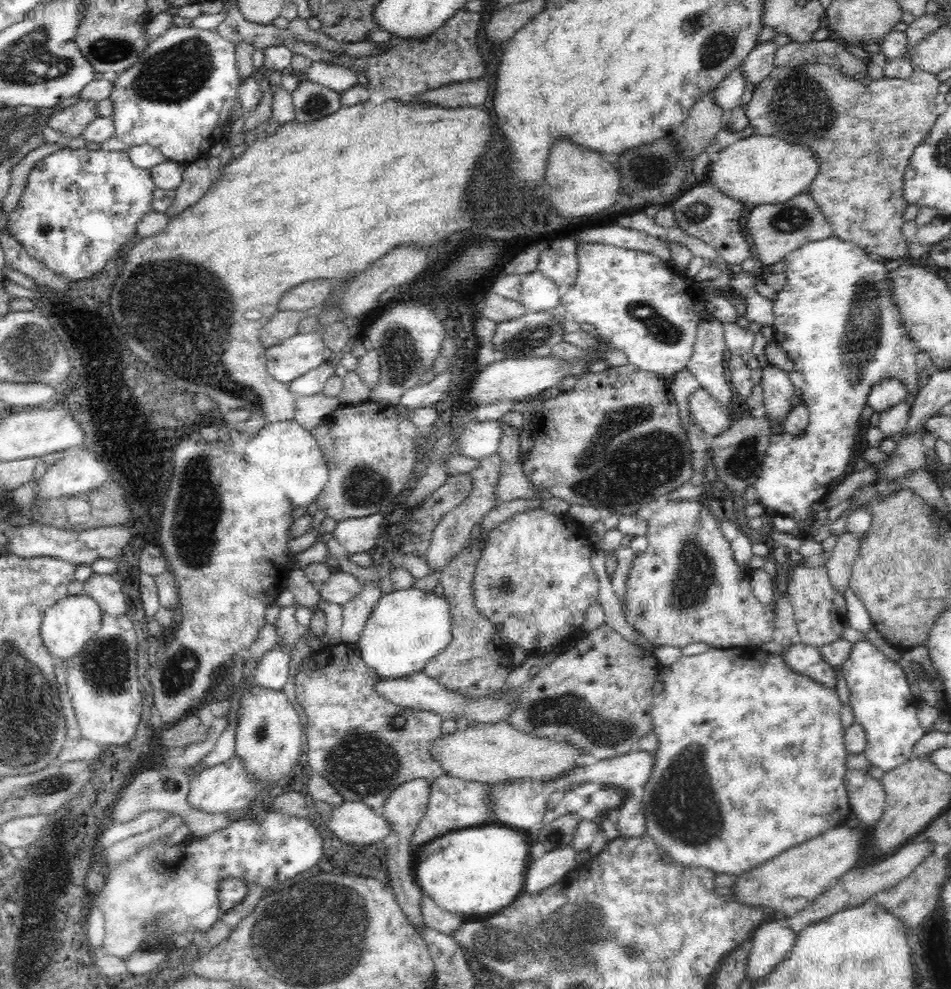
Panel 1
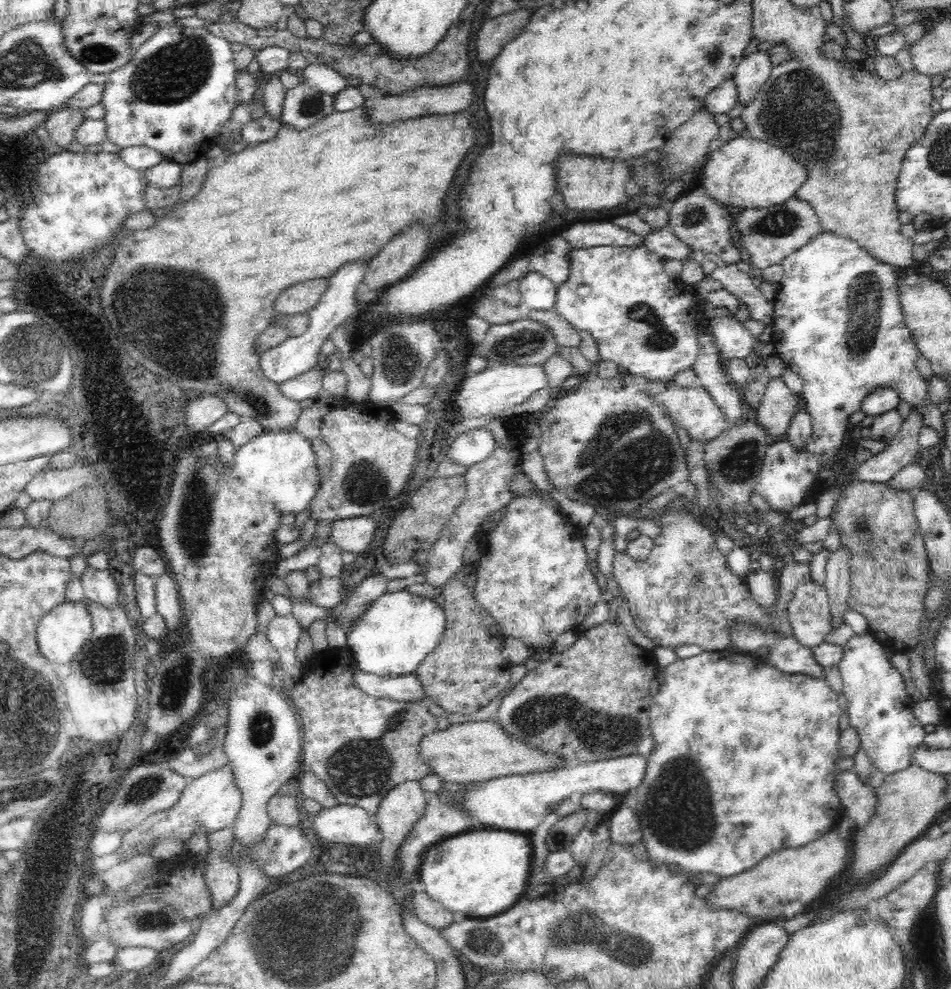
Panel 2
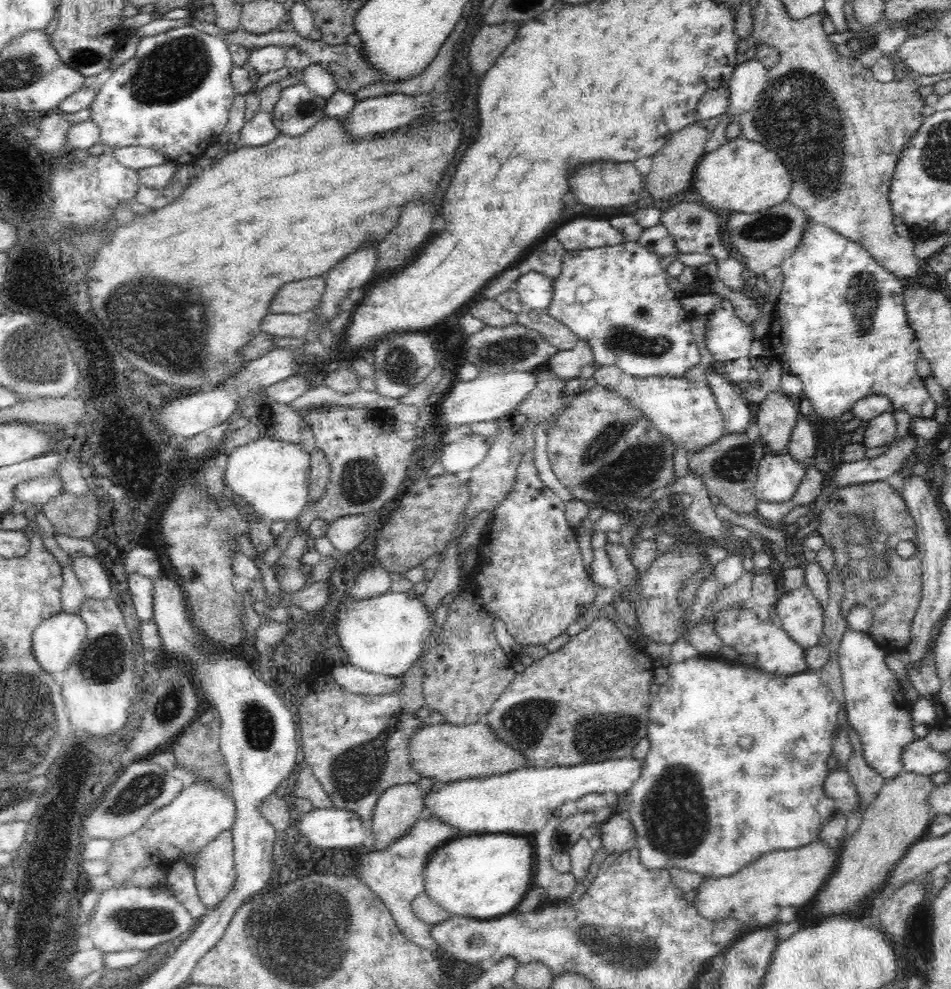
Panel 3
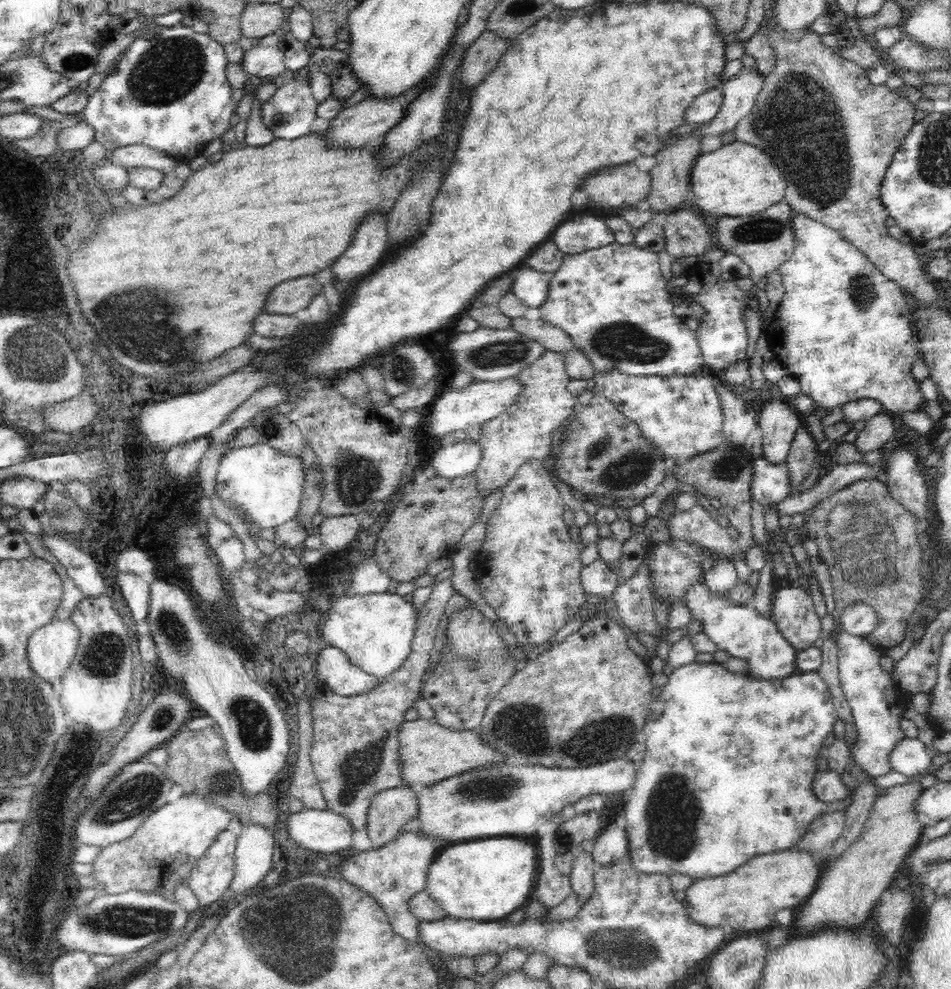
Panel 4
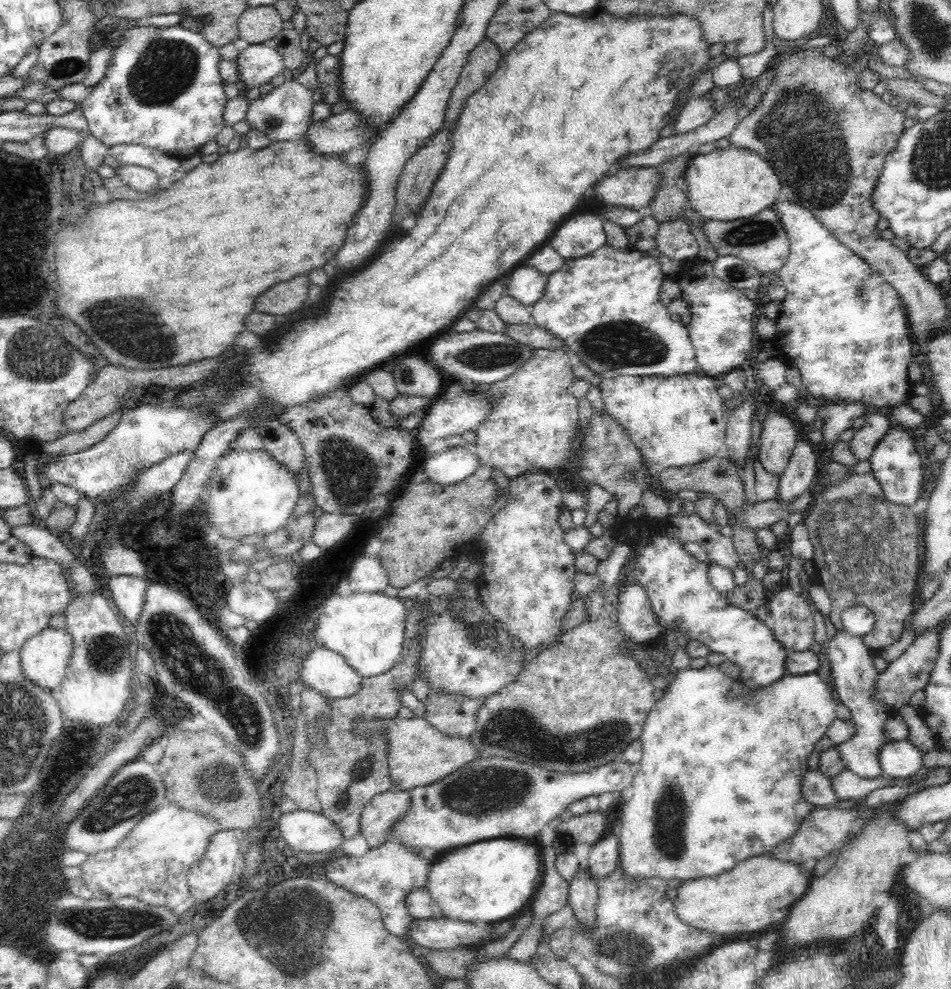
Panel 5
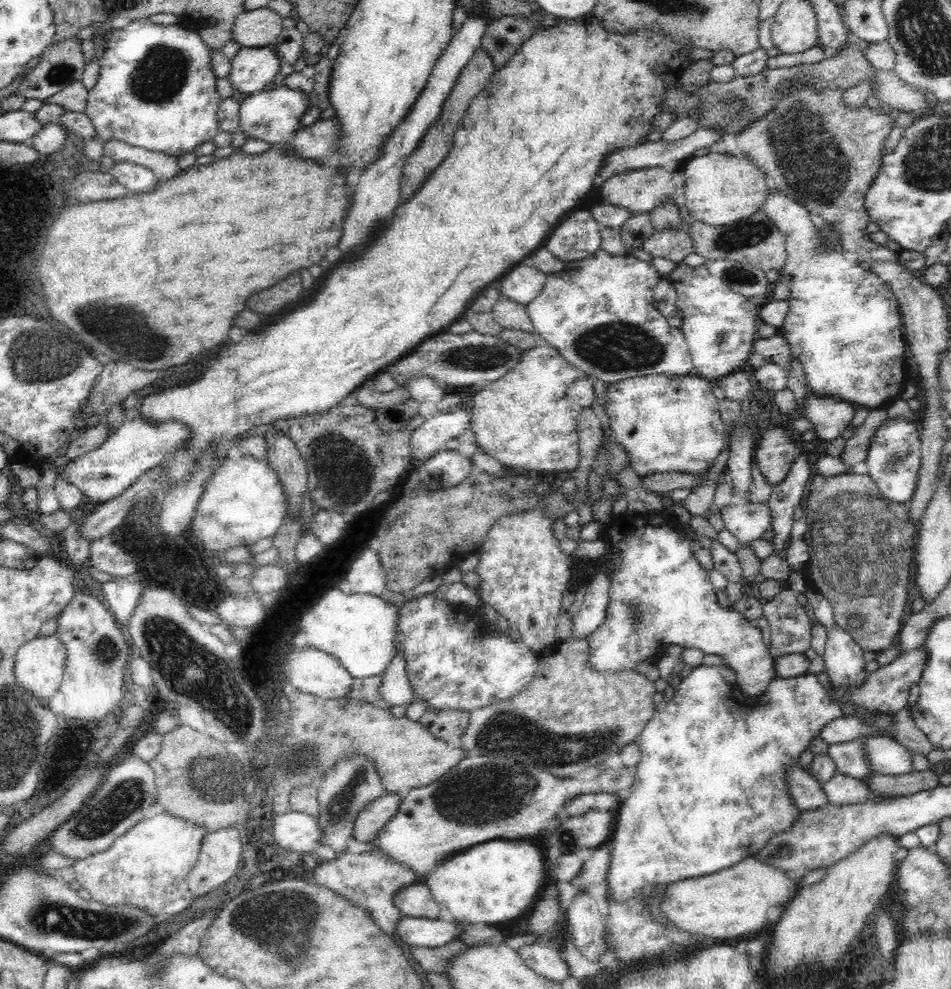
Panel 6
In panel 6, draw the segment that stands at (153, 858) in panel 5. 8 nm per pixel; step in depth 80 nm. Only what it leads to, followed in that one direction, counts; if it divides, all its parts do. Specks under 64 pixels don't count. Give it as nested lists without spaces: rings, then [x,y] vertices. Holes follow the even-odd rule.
[[[164,812],[142,819],[124,836],[116,838],[108,850],[76,861],[75,880],[100,904],[129,904],[152,916],[174,916],[192,904],[194,894],[187,876],[198,858],[201,840],[208,832],[205,826]]]

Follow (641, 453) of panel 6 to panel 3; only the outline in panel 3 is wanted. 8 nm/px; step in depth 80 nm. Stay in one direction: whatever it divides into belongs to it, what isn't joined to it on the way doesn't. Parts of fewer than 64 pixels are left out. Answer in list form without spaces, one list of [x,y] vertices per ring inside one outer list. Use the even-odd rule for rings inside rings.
[[[616,366],[596,367],[592,377],[603,386],[622,393],[660,434],[670,435],[676,448],[684,448],[689,455],[714,444],[725,434],[723,414],[706,381],[692,382],[686,377],[633,377]]]

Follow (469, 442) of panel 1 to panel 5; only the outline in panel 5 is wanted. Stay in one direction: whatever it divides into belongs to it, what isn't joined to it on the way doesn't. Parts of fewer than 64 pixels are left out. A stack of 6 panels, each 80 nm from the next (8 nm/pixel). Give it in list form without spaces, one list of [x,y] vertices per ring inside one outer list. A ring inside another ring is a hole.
[[[473,445],[473,449],[468,449],[468,446],[448,447],[440,454],[426,458],[423,466],[428,483],[454,485],[474,474],[479,465],[479,456]]]

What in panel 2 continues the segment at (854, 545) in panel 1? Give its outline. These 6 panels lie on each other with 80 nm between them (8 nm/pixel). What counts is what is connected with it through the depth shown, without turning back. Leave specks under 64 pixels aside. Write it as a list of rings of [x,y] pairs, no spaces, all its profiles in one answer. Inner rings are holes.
[[[840,544],[839,549],[827,558],[824,587],[830,597],[831,628],[836,630],[844,624],[844,611],[851,592],[851,550]]]

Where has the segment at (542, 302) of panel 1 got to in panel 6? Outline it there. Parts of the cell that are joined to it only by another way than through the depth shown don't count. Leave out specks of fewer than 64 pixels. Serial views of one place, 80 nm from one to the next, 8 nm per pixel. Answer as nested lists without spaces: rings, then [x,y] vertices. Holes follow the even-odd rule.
[[[518,264],[501,277],[499,291],[514,302],[527,305],[544,288],[547,275],[532,265]]]

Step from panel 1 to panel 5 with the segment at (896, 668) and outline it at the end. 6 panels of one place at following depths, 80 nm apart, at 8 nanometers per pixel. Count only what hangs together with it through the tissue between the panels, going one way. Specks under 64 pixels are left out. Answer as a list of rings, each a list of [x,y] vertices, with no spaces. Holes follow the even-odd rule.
[[[844,629],[837,631],[828,641],[828,647],[825,648],[835,689],[841,702],[850,709],[851,720],[856,725],[856,735],[847,742],[837,745],[843,760],[843,768],[858,776],[868,778],[882,776],[879,750],[882,745],[892,742],[885,736],[884,723],[887,718],[898,713],[875,697],[875,684],[879,672],[872,663],[874,658],[870,652],[873,651],[862,642],[861,636],[854,636]]]

